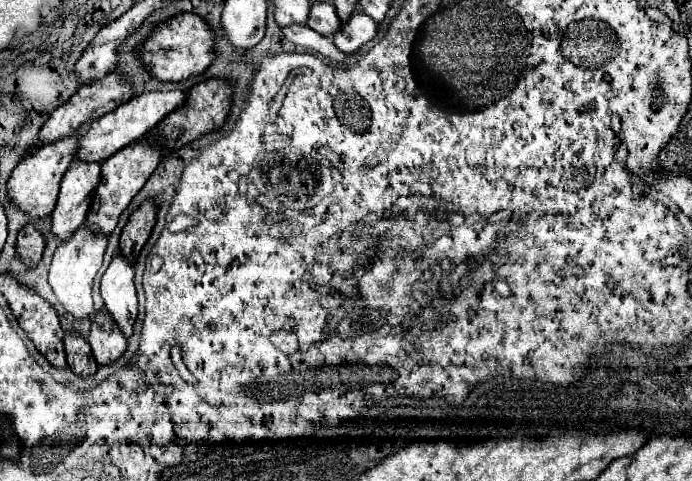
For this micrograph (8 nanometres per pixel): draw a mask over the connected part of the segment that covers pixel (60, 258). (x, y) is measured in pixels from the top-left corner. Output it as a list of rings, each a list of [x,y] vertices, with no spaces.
[[[83,223],[67,241],[59,243],[59,247],[55,249],[53,263],[49,269],[49,285],[53,287],[59,303],[75,317],[89,317],[95,313],[91,299],[91,285],[103,263],[105,247],[107,247],[107,237],[87,227],[87,223]]]

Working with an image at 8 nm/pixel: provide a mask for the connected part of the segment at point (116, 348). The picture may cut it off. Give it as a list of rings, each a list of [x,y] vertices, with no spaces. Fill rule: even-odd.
[[[107,311],[95,313],[95,317],[91,319],[91,333],[87,341],[99,365],[115,361],[117,357],[121,357],[121,353],[127,347],[127,339],[123,331]]]

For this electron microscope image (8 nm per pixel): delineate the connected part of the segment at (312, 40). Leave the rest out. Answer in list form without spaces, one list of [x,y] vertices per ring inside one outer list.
[[[291,25],[291,27],[283,27],[283,35],[287,41],[295,43],[295,45],[301,45],[305,49],[311,49],[311,51],[317,51],[321,55],[325,55],[327,59],[331,61],[337,61],[337,63],[343,63],[345,61],[345,53],[341,53],[331,39],[315,33],[311,27],[307,25]]]

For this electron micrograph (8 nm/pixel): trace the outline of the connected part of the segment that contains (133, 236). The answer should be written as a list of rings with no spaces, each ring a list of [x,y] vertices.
[[[149,199],[145,201],[139,209],[135,209],[127,221],[127,225],[123,227],[121,233],[121,253],[125,253],[127,259],[135,261],[139,251],[143,249],[145,241],[151,235],[151,229],[155,227],[157,221],[157,205]]]

